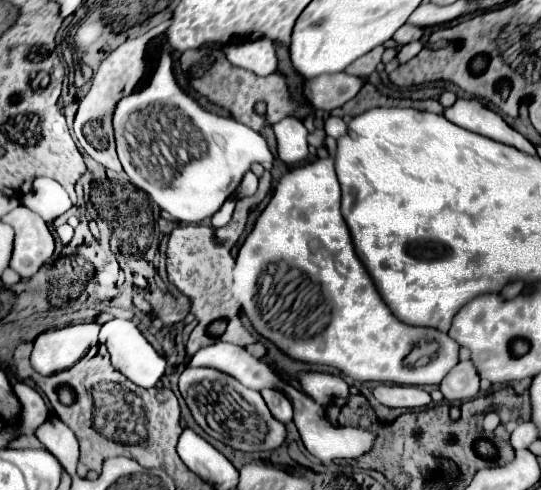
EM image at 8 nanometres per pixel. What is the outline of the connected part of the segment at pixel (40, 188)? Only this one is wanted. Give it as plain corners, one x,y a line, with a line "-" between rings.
43,176
37,178
33,182
33,190
23,196
23,204
29,210
37,212
47,224
51,224
55,218
71,208
71,198
59,182

